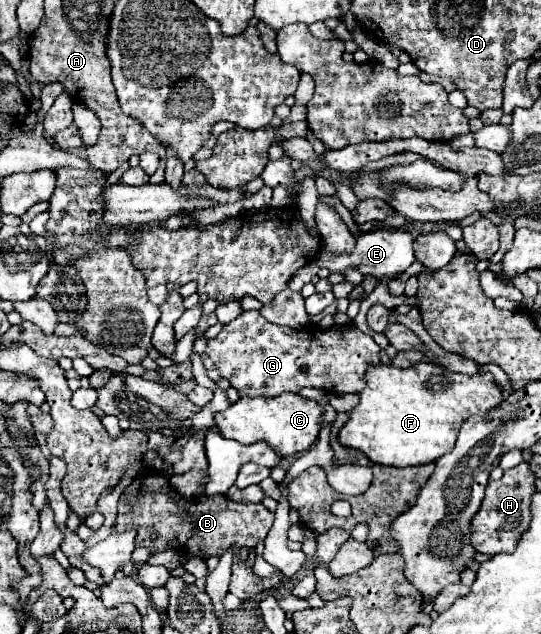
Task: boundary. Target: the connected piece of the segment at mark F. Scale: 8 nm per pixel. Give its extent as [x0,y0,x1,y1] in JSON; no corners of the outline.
[338,362,504,466]

